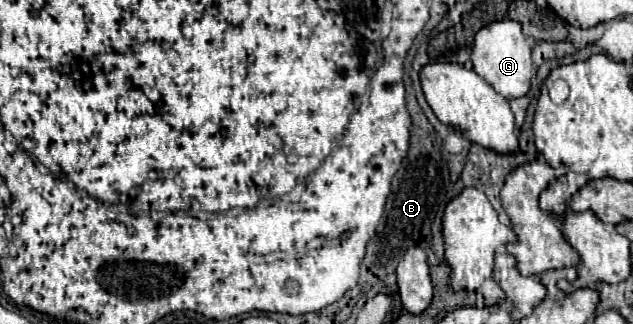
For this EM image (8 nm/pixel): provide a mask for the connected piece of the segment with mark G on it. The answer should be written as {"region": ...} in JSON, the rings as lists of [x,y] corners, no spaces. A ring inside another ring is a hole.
{"region":[[[494,21],[482,27],[472,45],[472,65],[474,71],[490,83],[504,99],[524,97],[530,91],[532,79],[532,57],[530,57],[530,43],[522,35],[520,23],[516,21]]]}

